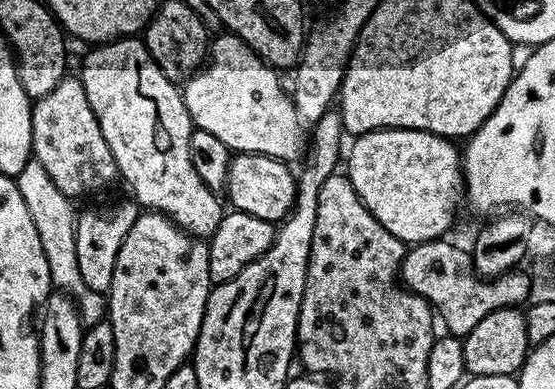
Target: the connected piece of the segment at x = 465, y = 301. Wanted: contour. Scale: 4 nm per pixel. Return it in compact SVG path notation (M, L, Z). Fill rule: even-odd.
M450 239L425 241L407 248L400 281L405 288L430 302L440 314L441 324L443 321L454 335L470 333L492 311L521 306L521 301L532 293L532 281L522 271L511 271L493 279L478 276L473 256L467 250L465 253L457 249Z

